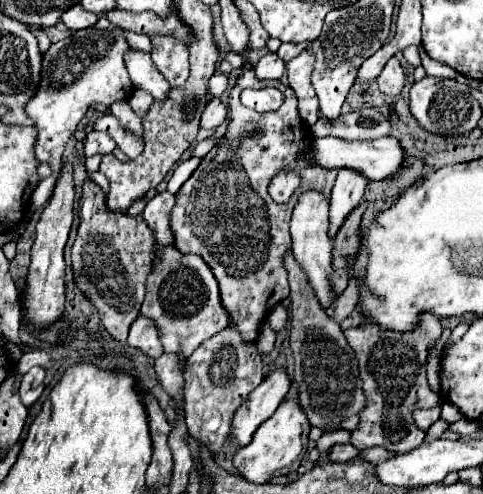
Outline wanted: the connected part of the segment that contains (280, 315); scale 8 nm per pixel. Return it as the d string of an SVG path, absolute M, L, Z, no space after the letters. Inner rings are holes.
M278 304L278 308L274 308L274 312L270 312L268 320L270 320L270 328L278 334L280 330L284 330L284 326L288 322L288 312L284 310L282 304Z

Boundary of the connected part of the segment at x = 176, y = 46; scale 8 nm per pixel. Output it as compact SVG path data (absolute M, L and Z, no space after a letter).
M148 34L148 38L152 42L150 56L154 58L154 66L162 72L170 86L182 86L190 72L186 44L174 36Z

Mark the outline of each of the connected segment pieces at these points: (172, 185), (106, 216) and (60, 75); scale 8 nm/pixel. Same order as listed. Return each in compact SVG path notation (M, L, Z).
M190 158L190 160L186 160L186 162L180 162L180 166L174 170L174 174L172 174L170 182L168 182L168 190L170 190L172 194L176 194L176 192L180 190L180 186L194 174L194 170L196 170L198 164L200 164L200 160L202 160L202 158Z
M86 180L80 200L80 226L72 246L72 272L78 288L96 306L102 326L108 334L126 344L128 328L138 318L144 300L144 282L152 264L154 232L144 222L142 214L130 216L112 212L102 200L102 190Z
M100 16L94 26L54 42L42 58L42 84L34 100L30 100L26 106L26 112L30 118L34 118L38 128L36 158L38 162L50 162L54 174L58 174L64 146L72 138L90 104L100 102L110 106L116 100L128 98L132 92L132 84L122 60L128 48L122 32L122 28L110 24L104 16Z

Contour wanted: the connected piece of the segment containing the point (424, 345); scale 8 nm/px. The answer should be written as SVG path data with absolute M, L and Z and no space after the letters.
M422 314L420 326L412 332L386 332L376 328L374 324L364 324L358 328L350 328L344 332L346 340L350 344L350 348L356 352L358 362L360 362L360 378L364 382L364 396L366 396L366 406L360 410L360 424L356 430L350 432L350 444L356 446L358 450L364 448L372 448L372 446L382 446L388 452L410 452L410 448L416 448L418 444L424 442L426 432L420 430L414 424L412 412L416 408L432 408L436 406L436 394L430 390L428 380L426 380L426 358L428 358L428 350L430 346L442 336L442 324L436 316L432 314Z

